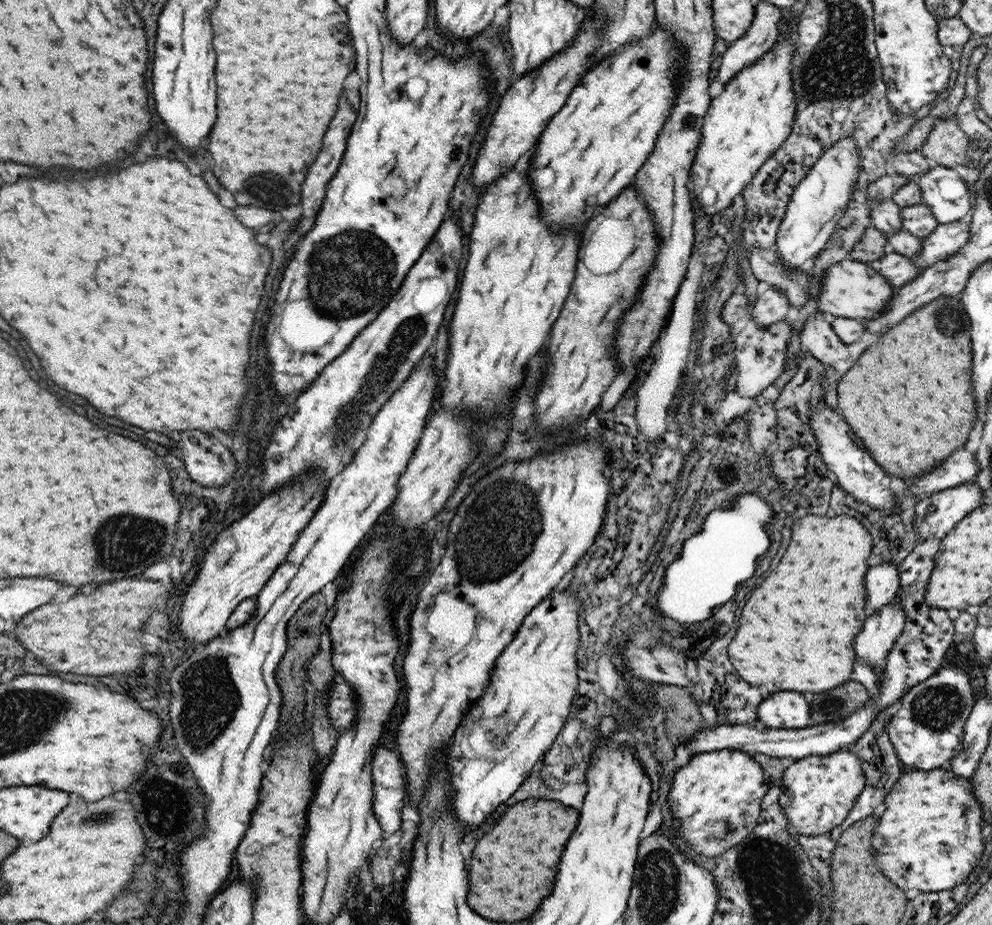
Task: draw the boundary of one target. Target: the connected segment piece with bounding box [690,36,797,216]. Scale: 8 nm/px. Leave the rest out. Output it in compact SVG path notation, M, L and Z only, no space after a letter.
M788 36L775 42L754 65L744 67L733 76L724 87L720 96L710 102L703 118L699 148L693 160L690 177L694 183L694 200L700 203L706 216L717 212L730 210L731 204L738 195L750 184L752 176L760 170L764 160L772 156L782 142L792 132L796 116L796 94L793 91L792 69L795 55L794 42Z

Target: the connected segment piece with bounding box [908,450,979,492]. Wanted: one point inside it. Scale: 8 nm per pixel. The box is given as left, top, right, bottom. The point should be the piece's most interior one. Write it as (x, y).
(961, 466)

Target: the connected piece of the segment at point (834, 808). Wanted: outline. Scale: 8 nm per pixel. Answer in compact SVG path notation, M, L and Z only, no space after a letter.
M850 749L826 756L807 756L795 760L783 772L779 803L792 829L798 830L804 836L818 836L830 832L846 820L867 780L860 759Z

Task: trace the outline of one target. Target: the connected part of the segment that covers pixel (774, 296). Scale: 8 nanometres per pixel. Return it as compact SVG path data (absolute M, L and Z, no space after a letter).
M771 287L753 304L752 322L760 327L774 327L776 322L784 320L790 304L786 302L786 294L778 288Z

